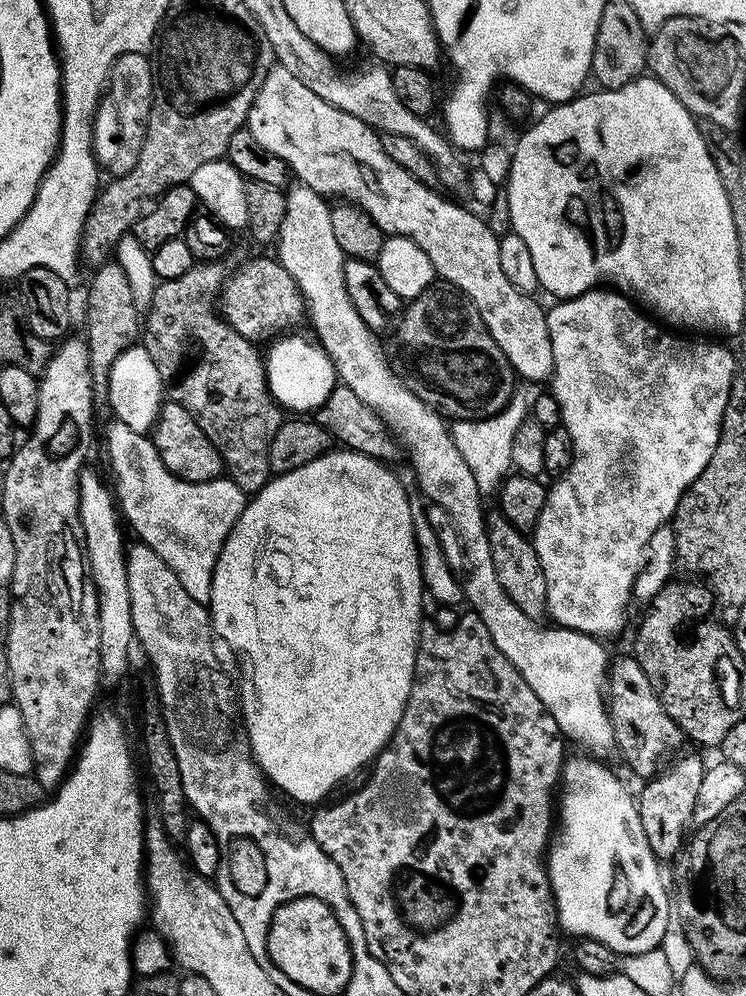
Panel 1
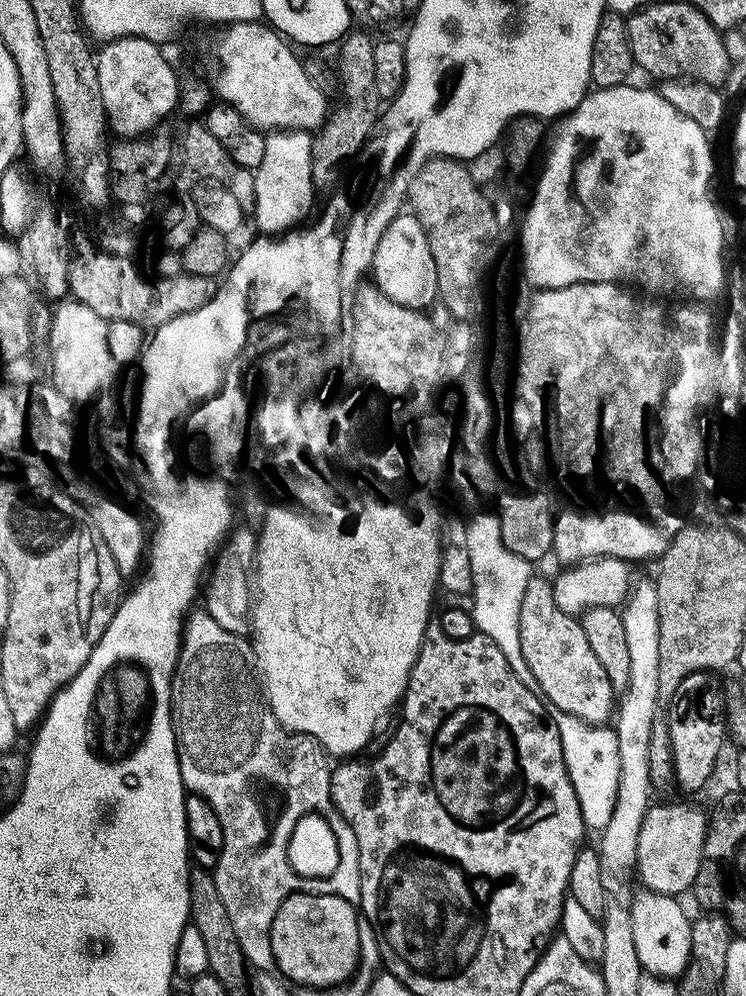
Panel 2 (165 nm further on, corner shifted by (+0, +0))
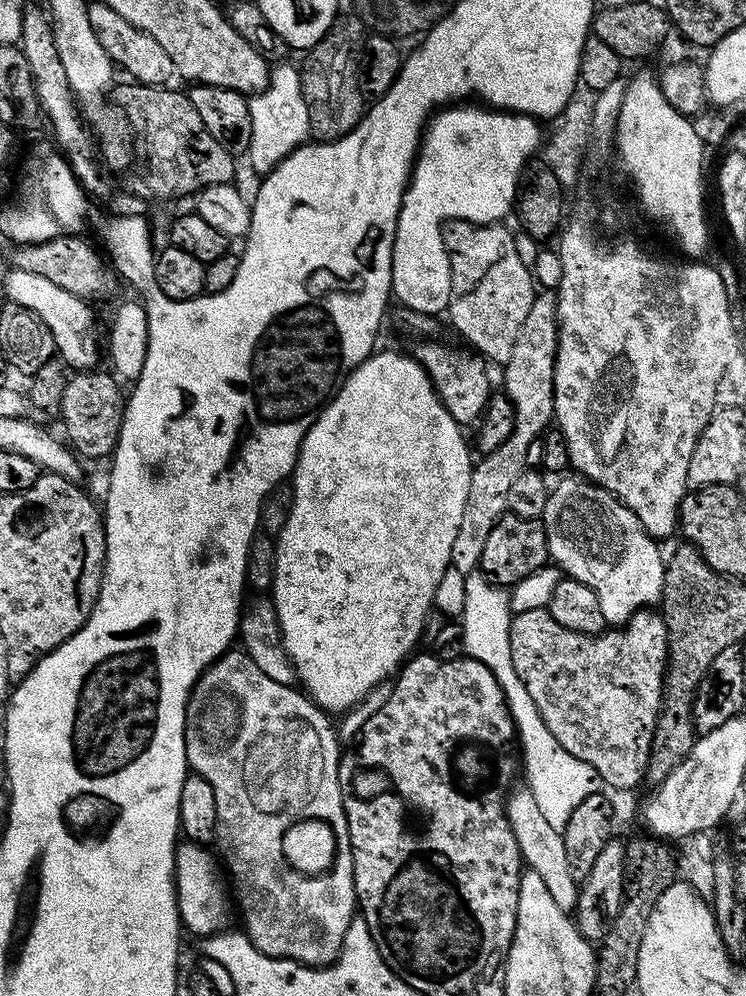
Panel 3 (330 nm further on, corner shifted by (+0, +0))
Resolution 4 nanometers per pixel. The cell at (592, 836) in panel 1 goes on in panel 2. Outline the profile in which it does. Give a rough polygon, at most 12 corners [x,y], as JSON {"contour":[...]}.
{"contour":[[640,890],[630,900],[641,969],[678,978],[693,921],[680,900]]}

